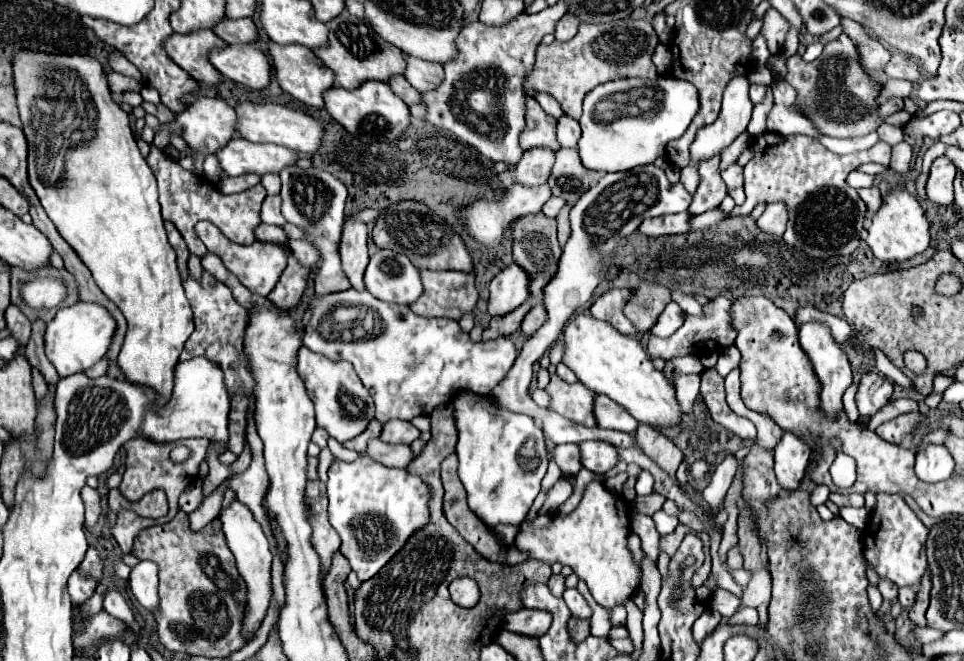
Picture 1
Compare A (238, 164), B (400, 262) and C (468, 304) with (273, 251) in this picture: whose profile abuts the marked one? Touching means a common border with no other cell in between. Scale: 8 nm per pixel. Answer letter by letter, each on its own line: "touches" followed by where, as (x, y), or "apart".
A: apart
B: apart
C: apart

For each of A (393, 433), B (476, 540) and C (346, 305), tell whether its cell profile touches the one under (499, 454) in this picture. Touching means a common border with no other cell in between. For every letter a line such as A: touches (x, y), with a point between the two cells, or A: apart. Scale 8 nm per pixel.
A: apart
B: touches (466, 494)
C: touches (470, 391)

